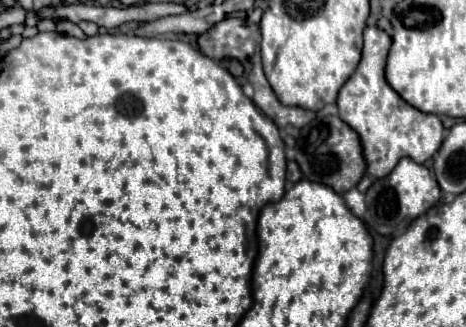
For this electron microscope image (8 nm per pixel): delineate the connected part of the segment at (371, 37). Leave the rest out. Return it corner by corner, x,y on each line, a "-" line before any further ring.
379,27
365,29
363,57
355,73
341,87
337,97
339,117
359,133
371,177
385,177
401,157
411,157
415,163
427,161
443,141
443,123
437,115
423,113
409,105
385,79
385,61
391,49
391,35

